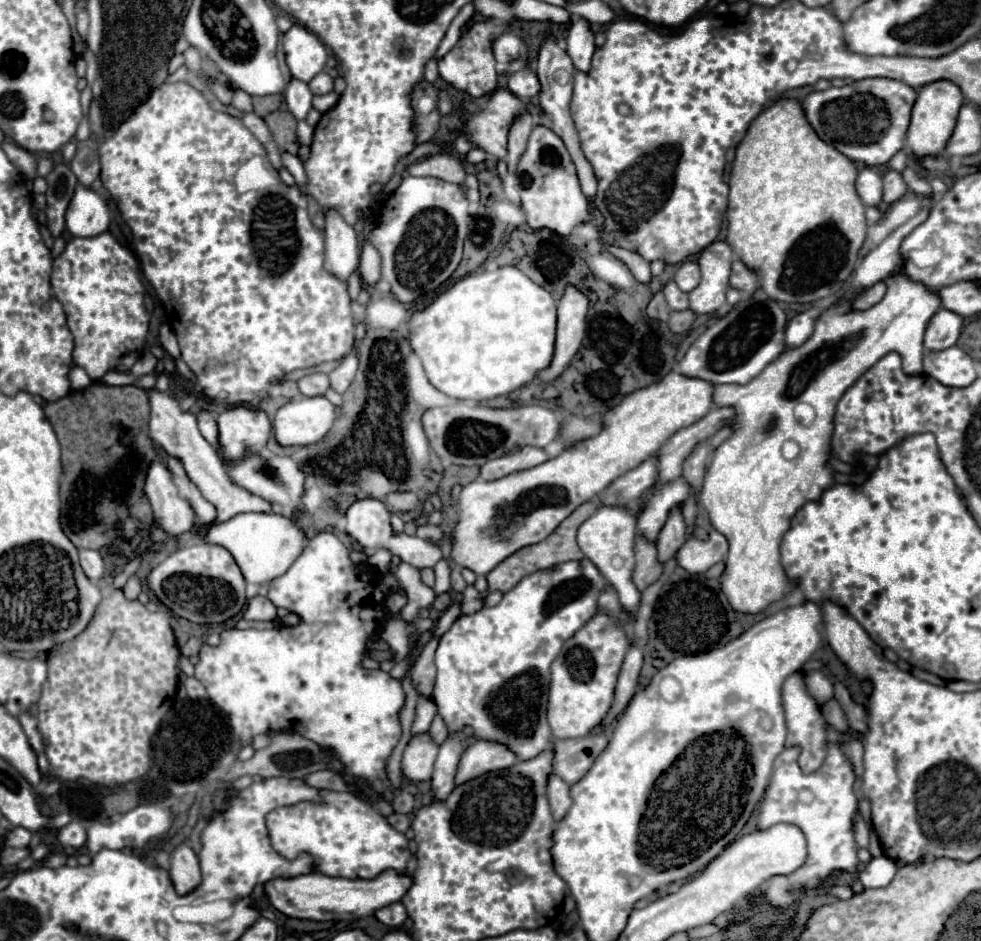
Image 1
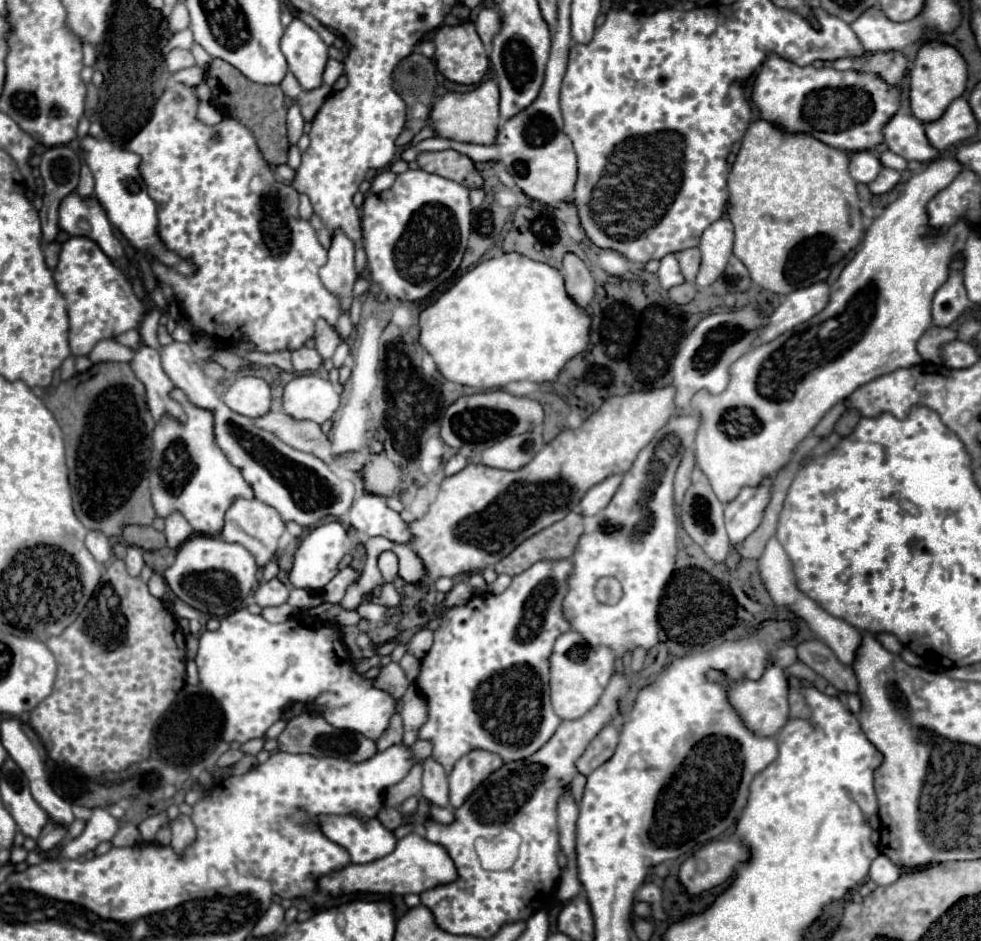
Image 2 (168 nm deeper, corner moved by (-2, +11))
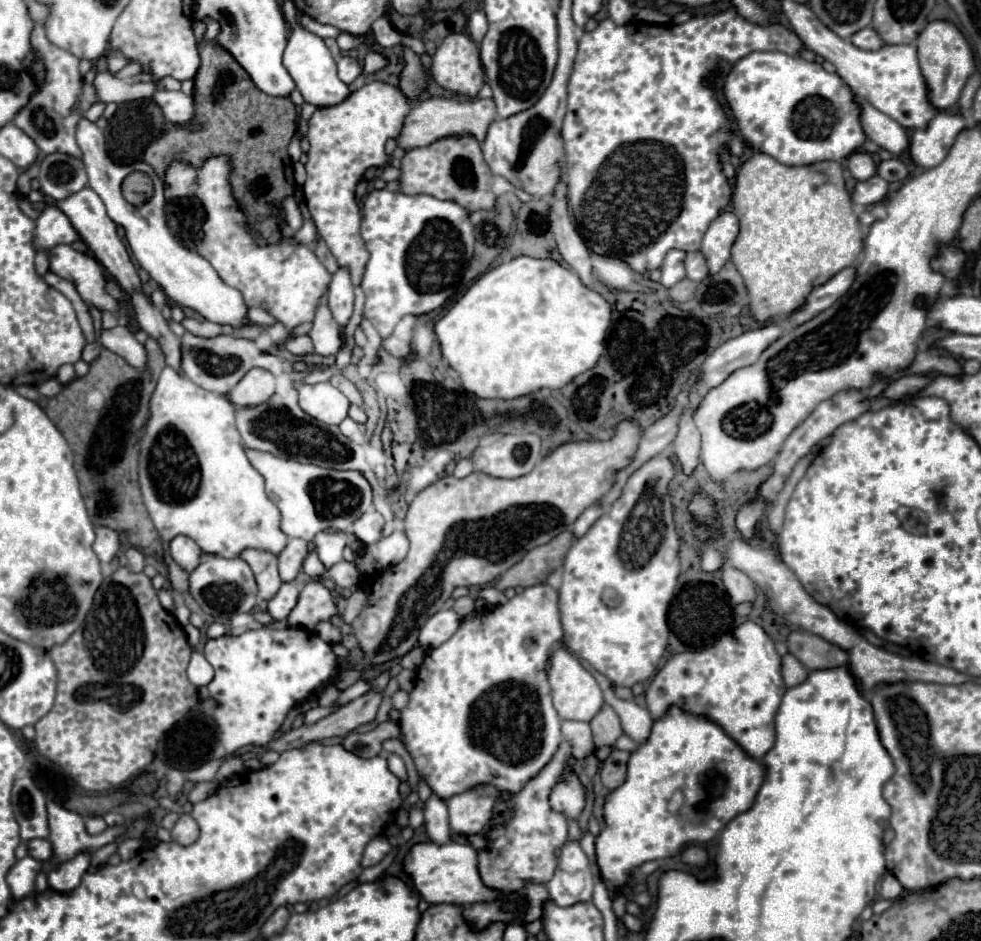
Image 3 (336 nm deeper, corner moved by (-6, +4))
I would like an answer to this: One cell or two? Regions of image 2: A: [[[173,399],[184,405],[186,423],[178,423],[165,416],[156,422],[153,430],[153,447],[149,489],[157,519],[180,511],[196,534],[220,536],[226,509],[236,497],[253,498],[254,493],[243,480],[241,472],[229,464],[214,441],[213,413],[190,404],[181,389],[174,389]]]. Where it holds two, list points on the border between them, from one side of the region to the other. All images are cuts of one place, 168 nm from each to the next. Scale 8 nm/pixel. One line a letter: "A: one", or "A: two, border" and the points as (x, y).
A: one

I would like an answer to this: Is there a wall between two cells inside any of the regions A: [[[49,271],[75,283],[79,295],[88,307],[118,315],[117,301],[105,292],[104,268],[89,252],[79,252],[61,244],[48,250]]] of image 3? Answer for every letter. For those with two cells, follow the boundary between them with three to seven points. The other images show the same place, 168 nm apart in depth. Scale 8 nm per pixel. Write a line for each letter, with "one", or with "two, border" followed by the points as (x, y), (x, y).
A: one

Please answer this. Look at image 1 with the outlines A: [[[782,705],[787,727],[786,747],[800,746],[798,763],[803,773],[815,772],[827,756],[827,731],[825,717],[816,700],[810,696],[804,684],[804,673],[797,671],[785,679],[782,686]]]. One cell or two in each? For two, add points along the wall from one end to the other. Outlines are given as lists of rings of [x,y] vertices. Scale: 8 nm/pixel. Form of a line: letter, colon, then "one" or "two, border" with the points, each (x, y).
A: one

